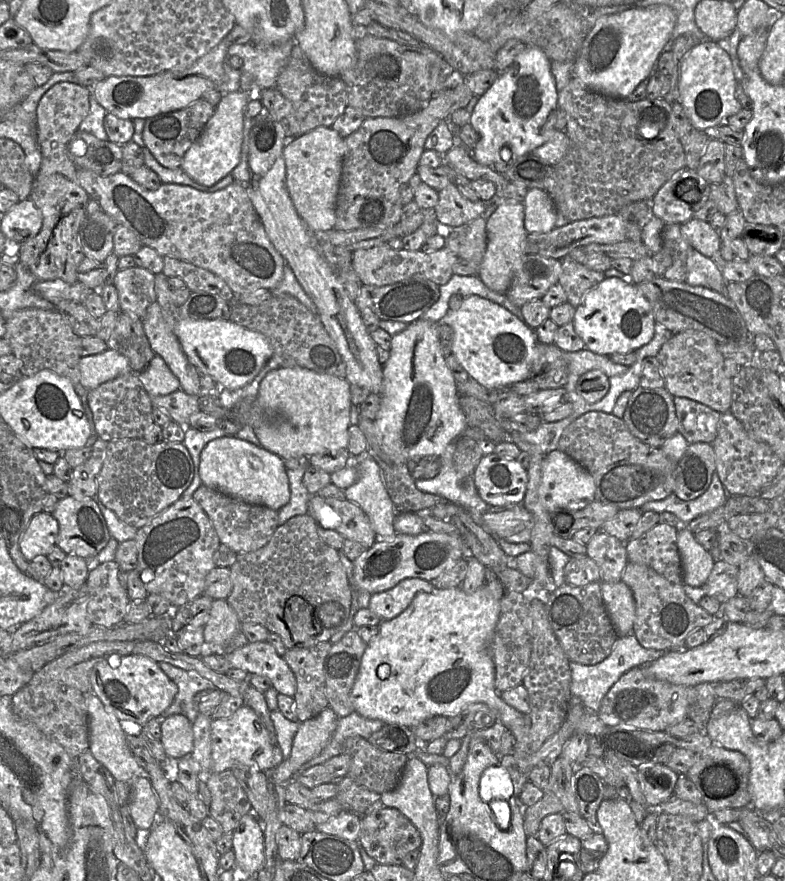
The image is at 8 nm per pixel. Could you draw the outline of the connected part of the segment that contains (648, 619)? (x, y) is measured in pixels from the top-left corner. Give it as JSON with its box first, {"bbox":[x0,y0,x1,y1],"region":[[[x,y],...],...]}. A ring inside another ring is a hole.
{"bbox":[621,561,715,652],"region":[[[628,561],[622,572],[621,581],[633,593],[635,601],[633,634],[644,648],[665,652],[682,650],[685,639],[693,630],[705,627],[715,618],[689,599],[684,592],[684,584],[671,583],[645,565]]]}

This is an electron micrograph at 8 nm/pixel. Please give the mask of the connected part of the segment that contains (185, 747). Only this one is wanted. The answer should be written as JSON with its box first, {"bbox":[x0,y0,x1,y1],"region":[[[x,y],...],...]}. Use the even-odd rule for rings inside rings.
{"bbox":[161,714,194,759],"region":[[[182,714],[165,718],[161,723],[161,743],[169,758],[180,759],[194,747],[192,723]]]}

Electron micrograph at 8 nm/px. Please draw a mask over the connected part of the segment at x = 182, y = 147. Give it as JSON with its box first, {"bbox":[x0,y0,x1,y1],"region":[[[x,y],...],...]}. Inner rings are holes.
{"bbox":[143,98,214,169],"region":[[[200,98],[183,109],[161,113],[145,119],[143,128],[145,147],[162,166],[170,169],[181,167],[185,153],[199,138],[214,111],[214,106]]]}

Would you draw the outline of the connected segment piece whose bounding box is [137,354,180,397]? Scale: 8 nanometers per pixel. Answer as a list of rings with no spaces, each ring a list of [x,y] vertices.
[[[156,354],[146,368],[137,375],[150,397],[167,395],[180,389],[178,378],[163,358]]]

